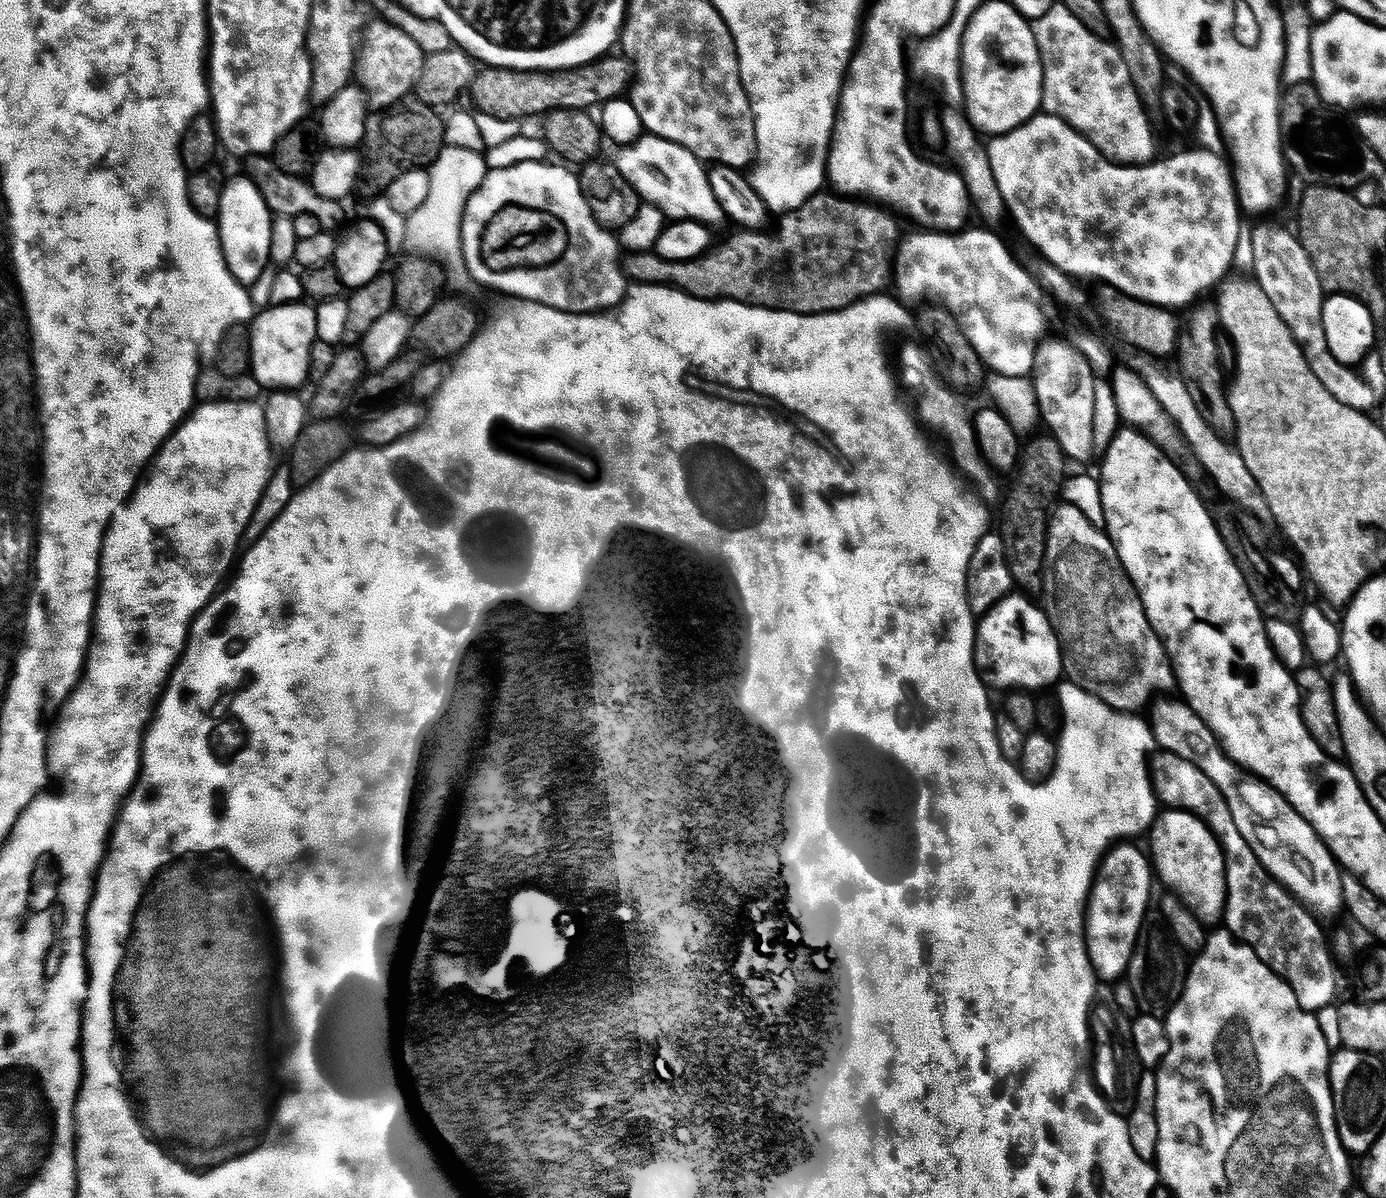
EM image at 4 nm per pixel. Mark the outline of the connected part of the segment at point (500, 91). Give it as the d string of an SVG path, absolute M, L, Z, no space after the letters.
M609 54L603 59L601 59L599 62L589 65L585 70L576 70L573 71L571 74L545 74L542 72L515 72L514 70L510 70L509 68L494 68L489 67L487 69L488 73L483 73L482 76L482 84L484 80L484 107L483 111L485 113L488 113L490 115L494 116L500 116L502 119L508 119L508 120L518 120L521 122L528 122L528 119L531 118L531 116L537 116L537 118L542 118L546 116L549 112L557 112L559 108L562 110L578 110L579 112L585 111L585 110L596 110L596 107L599 106L599 104L608 104L611 102L616 102L621 99L629 91L630 85L633 83L634 80L634 67L632 68L632 64L630 61L627 60L624 56L616 56L617 54Z

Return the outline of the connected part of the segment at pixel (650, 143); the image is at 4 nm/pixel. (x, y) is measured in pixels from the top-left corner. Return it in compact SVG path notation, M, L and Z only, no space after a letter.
M644 134L622 148L614 163L630 184L637 188L645 203L655 205L673 217L702 221L709 226L715 225L715 220L725 219L725 210L713 192L709 171L692 151L651 134Z

